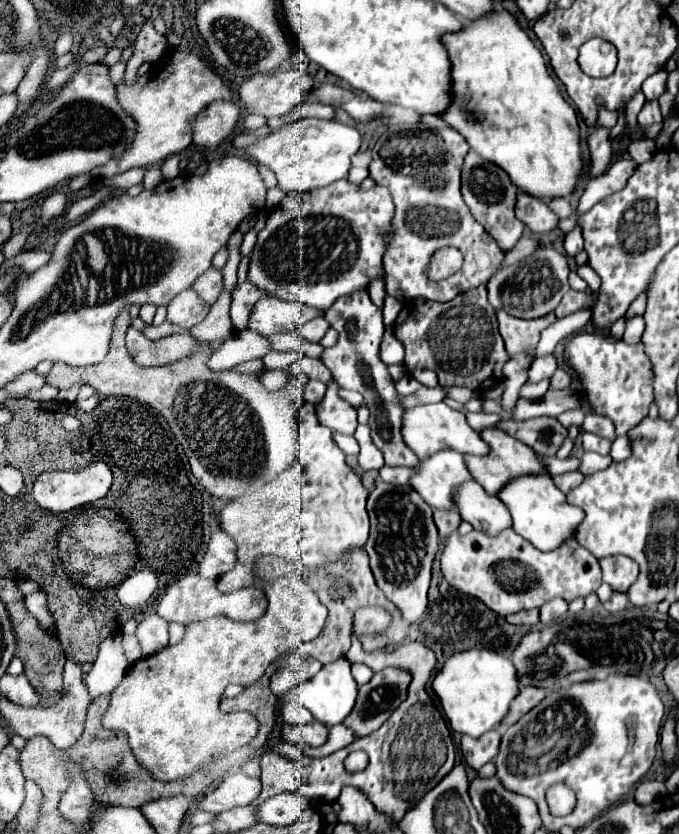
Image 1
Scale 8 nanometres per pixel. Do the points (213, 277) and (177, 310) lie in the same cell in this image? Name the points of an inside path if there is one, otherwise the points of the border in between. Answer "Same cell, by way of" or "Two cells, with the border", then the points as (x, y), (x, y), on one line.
Two cells, with the border (192, 288), (199, 295), (199, 298), (203, 299), (203, 302), (211, 306)

